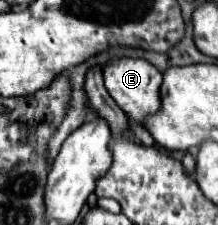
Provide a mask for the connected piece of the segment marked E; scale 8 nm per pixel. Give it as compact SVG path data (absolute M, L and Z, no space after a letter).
M115 57L103 67L103 79L109 95L115 99L115 103L131 115L135 121L141 123L141 117L147 113L155 113L159 109L159 85L161 85L161 71L155 69L147 59L143 57Z

